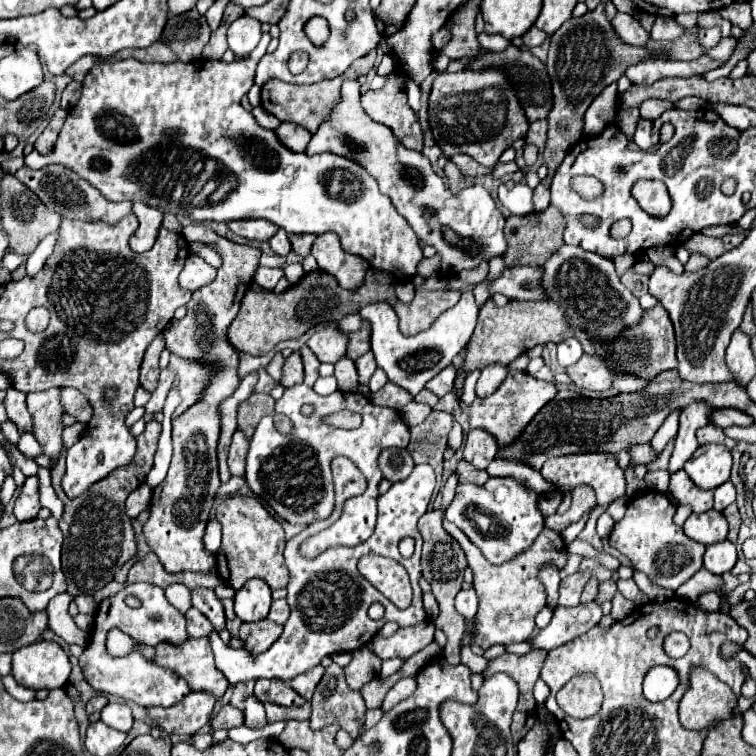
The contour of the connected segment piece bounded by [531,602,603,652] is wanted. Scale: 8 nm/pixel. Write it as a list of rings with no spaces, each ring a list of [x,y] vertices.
[[[591,602],[591,604],[579,604],[573,608],[559,606],[553,612],[551,622],[531,640],[531,646],[535,650],[553,650],[561,644],[571,642],[573,638],[585,634],[589,628],[599,624],[603,612],[601,606]]]

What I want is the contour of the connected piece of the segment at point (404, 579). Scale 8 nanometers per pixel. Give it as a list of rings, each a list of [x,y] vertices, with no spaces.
[[[365,556],[359,560],[359,570],[381,594],[385,594],[395,606],[411,604],[411,584],[407,570],[397,562],[381,556]]]

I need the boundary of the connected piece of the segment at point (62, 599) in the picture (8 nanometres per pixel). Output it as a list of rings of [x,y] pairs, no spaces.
[[[63,592],[49,602],[49,606],[47,606],[47,616],[49,616],[47,628],[53,634],[61,636],[67,644],[76,644],[85,648],[89,642],[89,634],[75,626],[74,619],[68,612],[71,600],[73,600],[73,596]]]

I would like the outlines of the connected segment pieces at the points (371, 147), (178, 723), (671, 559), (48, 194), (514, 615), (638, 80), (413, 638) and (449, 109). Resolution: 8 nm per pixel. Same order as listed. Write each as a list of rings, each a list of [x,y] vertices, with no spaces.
[[[347,80],[341,92],[343,100],[331,112],[329,120],[313,134],[309,146],[305,148],[309,154],[331,152],[345,156],[371,172],[371,176],[377,178],[381,192],[387,194],[397,212],[409,220],[419,240],[435,246],[443,256],[441,272],[445,272],[445,276],[455,276],[461,270],[477,268],[481,262],[489,262],[493,256],[503,256],[507,252],[507,240],[503,236],[505,218],[481,184],[453,194],[421,152],[407,150],[387,126],[373,122],[365,114],[359,102],[361,92],[357,80]]]
[[[191,692],[183,702],[171,708],[147,708],[151,720],[167,734],[197,734],[213,714],[217,698],[211,692]]]
[[[649,490],[647,494],[629,502],[625,516],[613,526],[609,544],[621,554],[625,554],[633,562],[635,570],[645,572],[651,582],[675,592],[703,566],[705,546],[697,544],[695,540],[689,540],[683,534],[683,528],[673,524],[673,514],[675,504],[667,498],[667,494]]]
[[[51,164],[41,170],[31,170],[23,166],[17,170],[17,180],[21,180],[29,190],[33,190],[41,198],[41,202],[49,210],[57,212],[61,218],[79,218],[79,220],[89,220],[89,222],[105,220],[109,224],[115,224],[123,216],[131,214],[131,202],[109,202],[97,188],[89,186],[87,180],[79,178],[73,170],[65,166]]]
[[[445,520],[443,528],[449,530],[451,536],[461,544],[461,548],[467,556],[469,568],[473,572],[473,578],[475,578],[473,588],[479,596],[479,612],[473,618],[473,622],[469,624],[471,642],[479,644],[483,650],[491,648],[493,644],[507,646],[513,642],[525,642],[531,636],[531,632],[535,628],[535,616],[537,616],[537,612],[541,612],[545,608],[545,598],[547,598],[545,586],[539,580],[539,570],[545,564],[553,564],[553,566],[557,566],[557,570],[561,570],[567,564],[567,546],[565,546],[561,534],[545,526],[527,552],[523,552],[521,556],[517,556],[511,562],[493,566],[483,558],[481,550],[477,550],[475,544],[471,544],[457,526],[453,526],[451,522]]]
[[[701,56],[697,60],[691,62],[677,62],[677,60],[645,60],[641,64],[633,64],[625,70],[625,76],[633,82],[633,84],[653,84],[661,78],[667,76],[695,76],[701,72],[709,72],[713,68],[723,66],[721,62],[709,58],[709,56]]]
[[[423,620],[421,624],[399,628],[391,638],[383,638],[381,634],[377,634],[371,640],[373,654],[377,654],[381,660],[387,660],[387,658],[407,660],[409,656],[425,648],[429,642],[433,642],[433,630],[435,630],[433,622]]]
[[[485,68],[485,70],[463,70],[463,72],[445,72],[435,76],[433,90],[429,96],[429,122],[433,136],[437,144],[441,146],[445,156],[453,154],[469,154],[483,166],[495,166],[499,156],[519,138],[525,138],[529,122],[525,118],[525,112],[517,100],[517,94],[513,92],[511,80],[505,72],[497,68]]]

